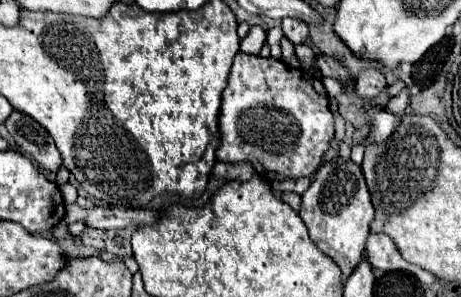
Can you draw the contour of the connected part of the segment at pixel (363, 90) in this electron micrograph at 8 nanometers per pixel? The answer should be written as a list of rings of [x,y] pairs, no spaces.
[[[368,67],[356,77],[356,93],[362,99],[368,99],[368,101],[374,99],[384,87],[386,87],[386,79],[382,71],[378,71],[376,67]]]

